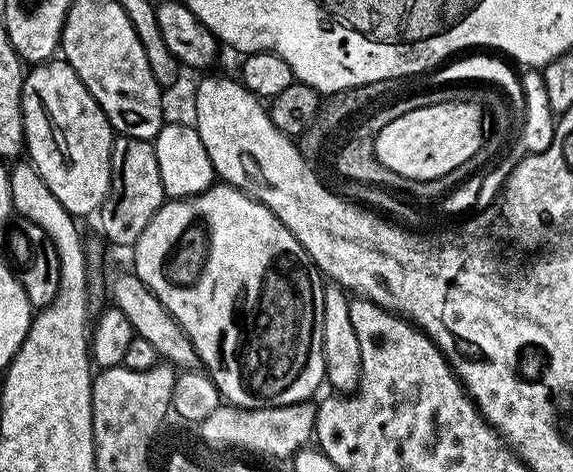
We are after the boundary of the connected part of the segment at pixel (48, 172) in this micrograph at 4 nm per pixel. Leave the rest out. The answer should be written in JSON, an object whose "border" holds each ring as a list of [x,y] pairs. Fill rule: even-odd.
{"border":[[[49,60],[36,65],[24,75],[22,92],[22,120],[24,121],[24,144],[27,157],[36,171],[42,176],[46,188],[54,192],[54,196],[73,216],[80,214],[95,215],[100,205],[106,200],[108,189],[112,183],[112,140],[114,131],[102,108],[90,96],[86,84],[63,60]]]}

